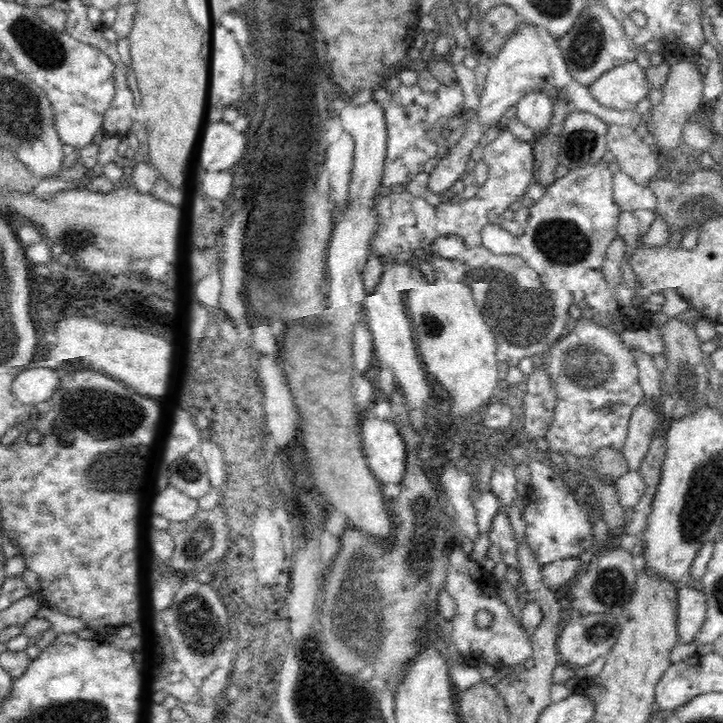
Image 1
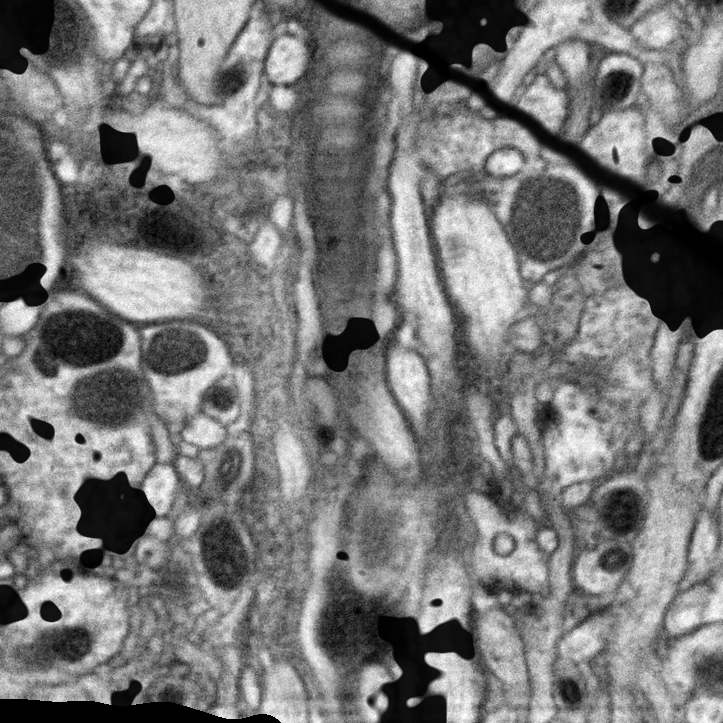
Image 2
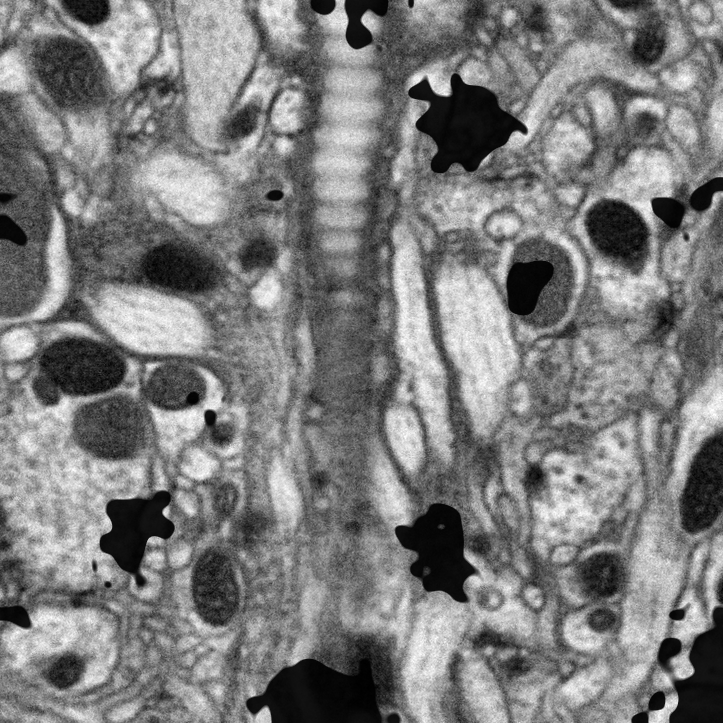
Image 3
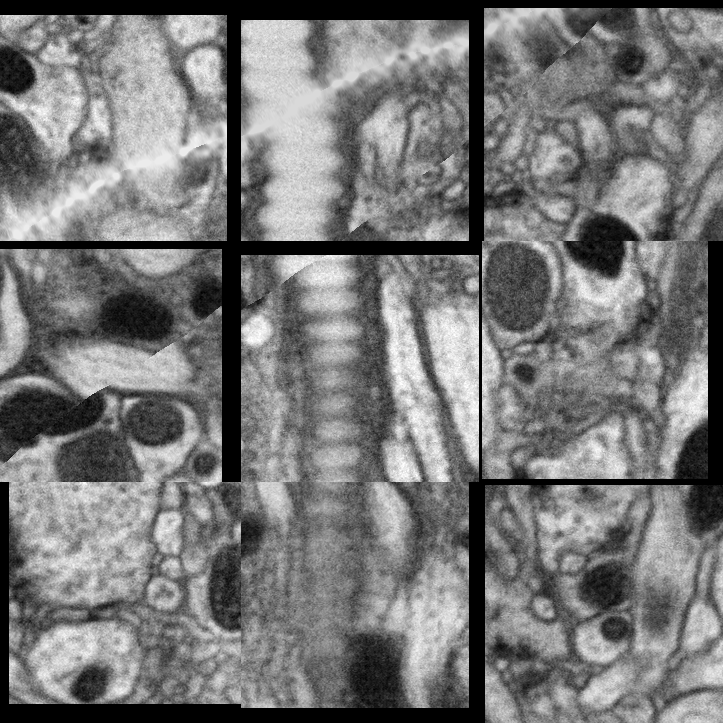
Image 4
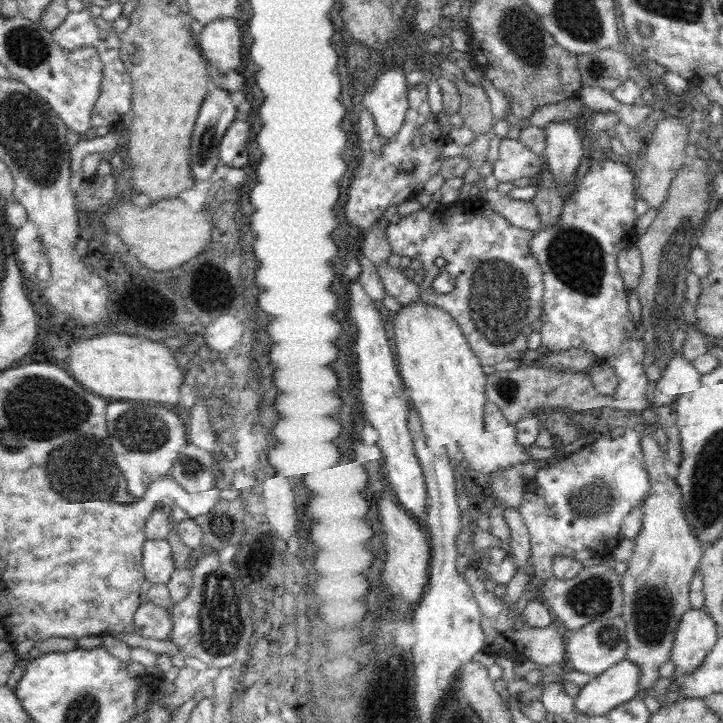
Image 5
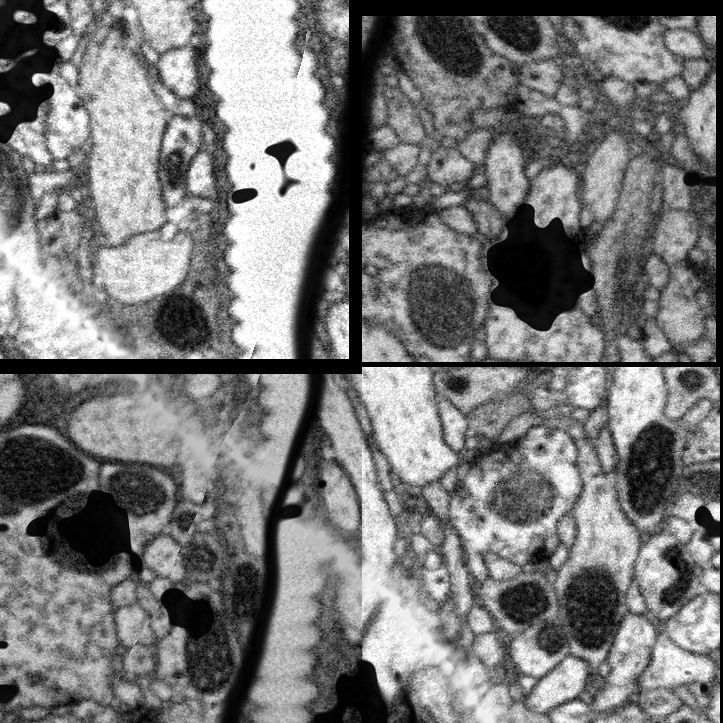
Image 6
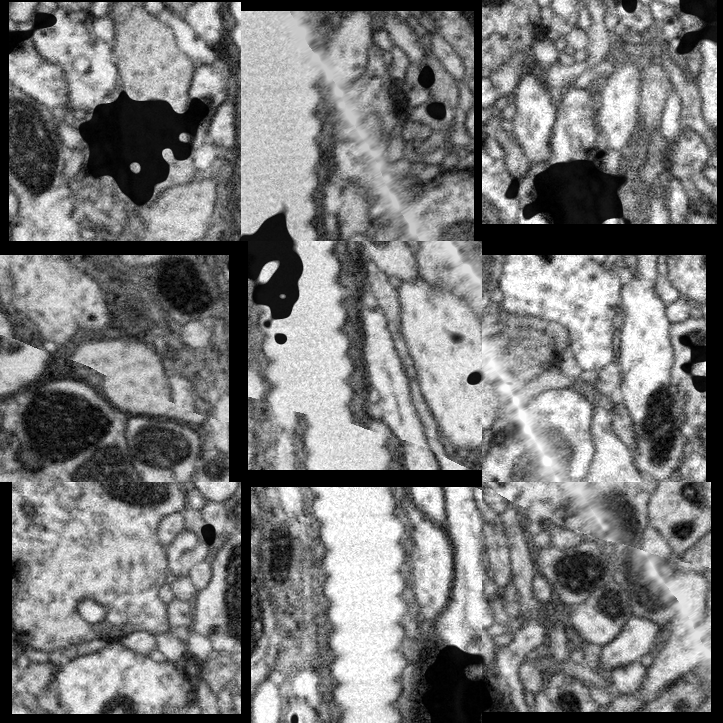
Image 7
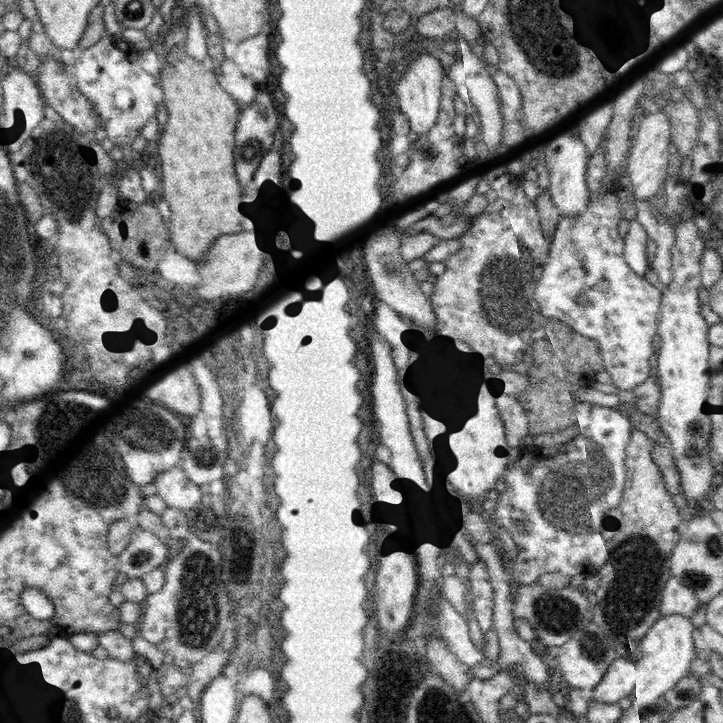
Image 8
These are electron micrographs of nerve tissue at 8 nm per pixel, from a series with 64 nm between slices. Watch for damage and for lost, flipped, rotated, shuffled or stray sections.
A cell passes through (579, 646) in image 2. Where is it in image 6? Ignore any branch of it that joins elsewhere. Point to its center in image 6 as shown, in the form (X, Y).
(569, 678)

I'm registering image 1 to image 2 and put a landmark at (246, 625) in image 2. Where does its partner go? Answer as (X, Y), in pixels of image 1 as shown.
(223, 694)

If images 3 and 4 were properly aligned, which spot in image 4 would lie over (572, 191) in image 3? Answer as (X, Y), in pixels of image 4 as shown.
(561, 206)

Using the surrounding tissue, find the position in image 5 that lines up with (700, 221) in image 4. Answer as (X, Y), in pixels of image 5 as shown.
(665, 227)

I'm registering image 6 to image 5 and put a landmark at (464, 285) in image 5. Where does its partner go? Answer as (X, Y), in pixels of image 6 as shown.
(401, 292)

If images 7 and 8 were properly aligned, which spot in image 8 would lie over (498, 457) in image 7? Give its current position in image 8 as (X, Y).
(526, 478)

